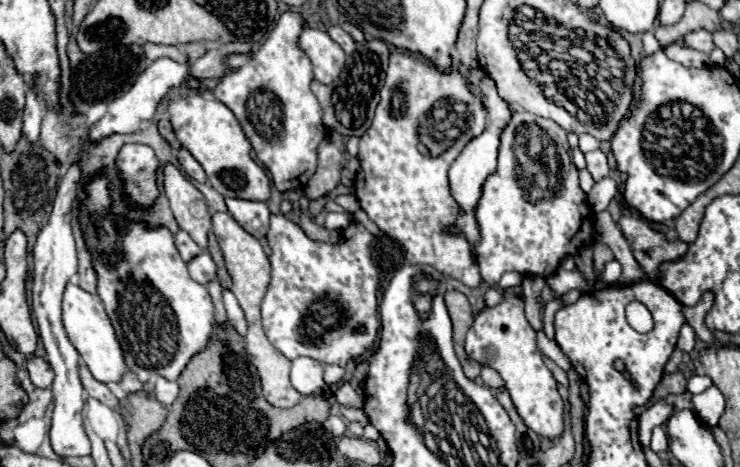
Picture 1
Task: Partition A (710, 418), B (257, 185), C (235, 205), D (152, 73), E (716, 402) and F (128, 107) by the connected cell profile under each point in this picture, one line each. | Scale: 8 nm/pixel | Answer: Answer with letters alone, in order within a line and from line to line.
A E
B
C
D F

